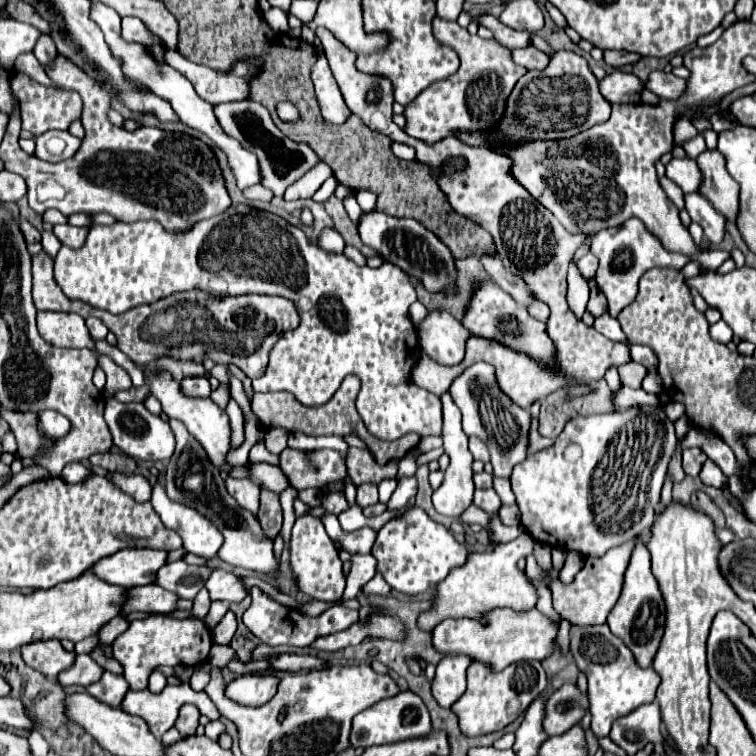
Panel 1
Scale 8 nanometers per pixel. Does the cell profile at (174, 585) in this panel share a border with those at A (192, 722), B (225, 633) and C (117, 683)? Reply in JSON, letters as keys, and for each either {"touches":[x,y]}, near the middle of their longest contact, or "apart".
{"A":"apart","B":"apart","C":"apart"}

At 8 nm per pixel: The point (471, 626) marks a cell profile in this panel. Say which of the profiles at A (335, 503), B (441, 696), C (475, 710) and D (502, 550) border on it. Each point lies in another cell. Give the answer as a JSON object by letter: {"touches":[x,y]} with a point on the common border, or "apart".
{"A":"apart","B":{"touches":[461,654]},"C":{"touches":[507,665]},"D":{"touches":[456,617]}}

